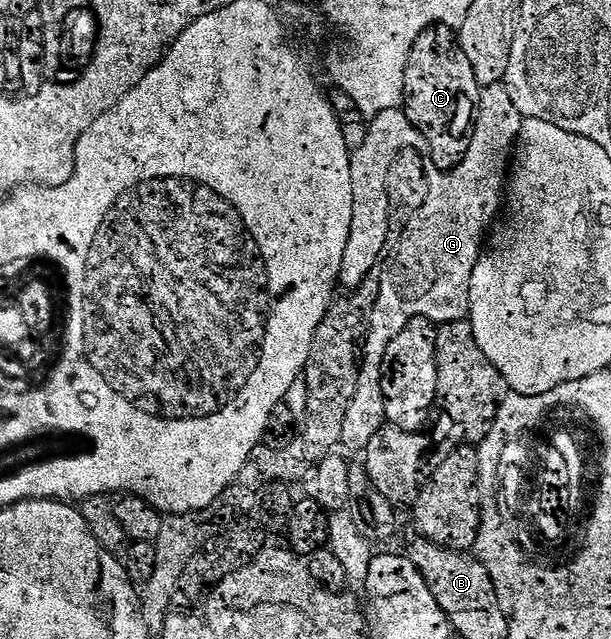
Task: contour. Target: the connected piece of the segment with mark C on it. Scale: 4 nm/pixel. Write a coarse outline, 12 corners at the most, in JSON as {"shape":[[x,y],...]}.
{"shape":[[453,27],[418,36],[406,113],[467,154],[482,87]]}

